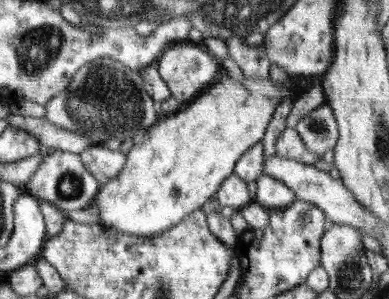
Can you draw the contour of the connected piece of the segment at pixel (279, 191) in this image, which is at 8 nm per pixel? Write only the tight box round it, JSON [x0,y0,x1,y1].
[256,175,297,209]

